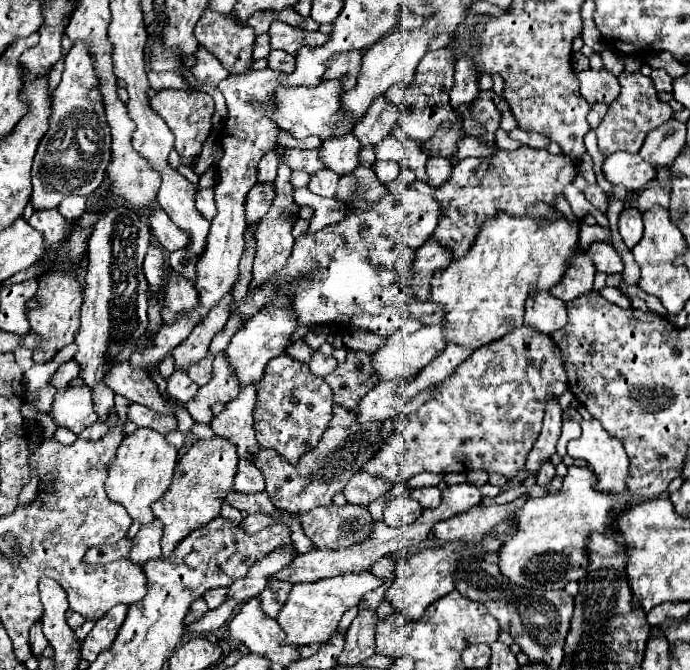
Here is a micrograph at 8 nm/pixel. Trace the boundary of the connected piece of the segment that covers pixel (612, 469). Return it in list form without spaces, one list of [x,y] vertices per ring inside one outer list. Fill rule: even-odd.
[[[595,419],[581,421],[581,427],[581,437],[569,441],[569,455],[583,457],[593,467],[599,491],[621,493],[629,477],[629,457],[621,439],[609,435]]]

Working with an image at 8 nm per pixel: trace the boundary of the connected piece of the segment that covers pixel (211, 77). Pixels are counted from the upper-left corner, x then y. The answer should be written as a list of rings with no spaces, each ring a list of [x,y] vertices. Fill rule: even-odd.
[[[199,47],[197,55],[197,65],[191,69],[191,73],[195,75],[195,79],[199,83],[207,83],[217,87],[223,79],[229,77],[229,73],[225,71],[225,67],[219,63],[219,59],[215,59],[209,51],[205,51],[203,47]]]

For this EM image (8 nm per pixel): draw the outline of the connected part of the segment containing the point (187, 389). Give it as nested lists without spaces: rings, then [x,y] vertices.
[[[177,369],[169,379],[167,379],[167,395],[179,403],[187,403],[189,399],[195,397],[197,385],[187,377],[185,371]]]

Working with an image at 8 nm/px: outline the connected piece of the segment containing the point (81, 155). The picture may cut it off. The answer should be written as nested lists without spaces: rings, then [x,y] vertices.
[[[75,43],[65,59],[65,71],[59,87],[53,93],[53,111],[49,131],[43,135],[31,177],[35,209],[59,207],[67,195],[89,195],[105,179],[105,169],[111,161],[111,129],[105,119],[101,99],[101,83],[93,71],[93,59],[87,43]]]

